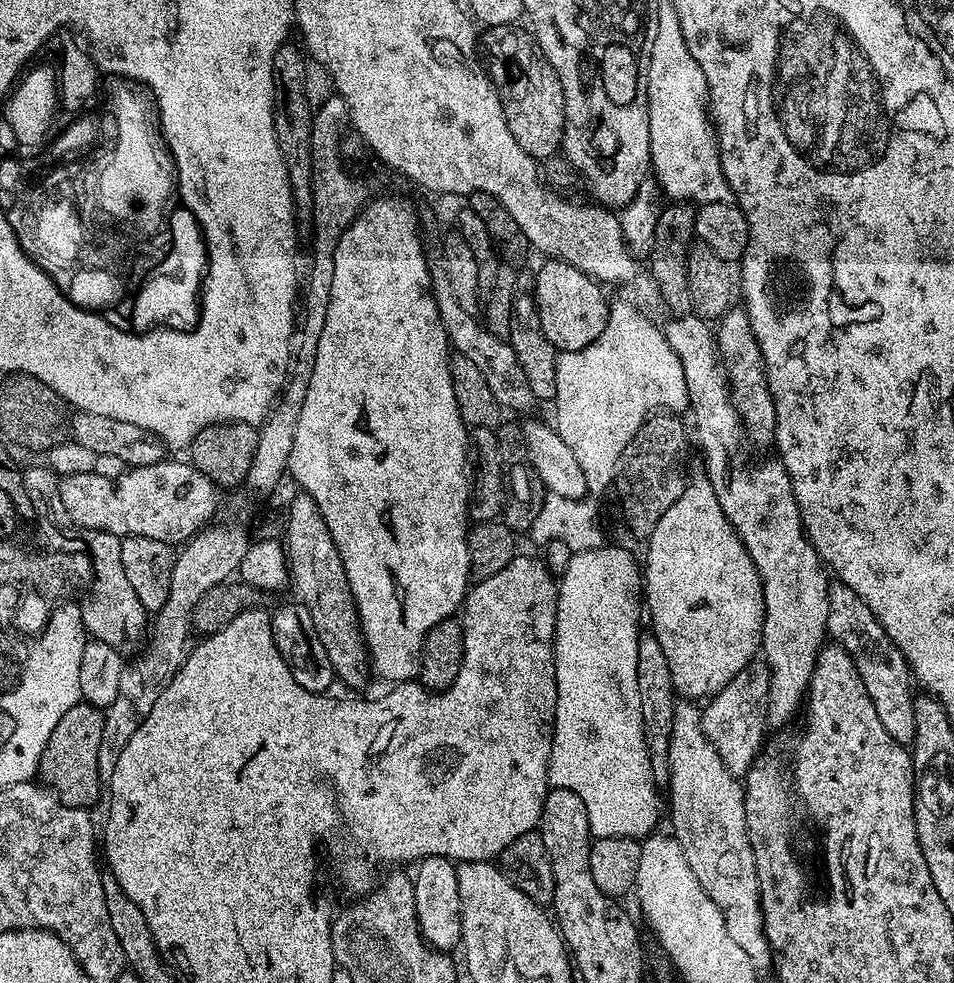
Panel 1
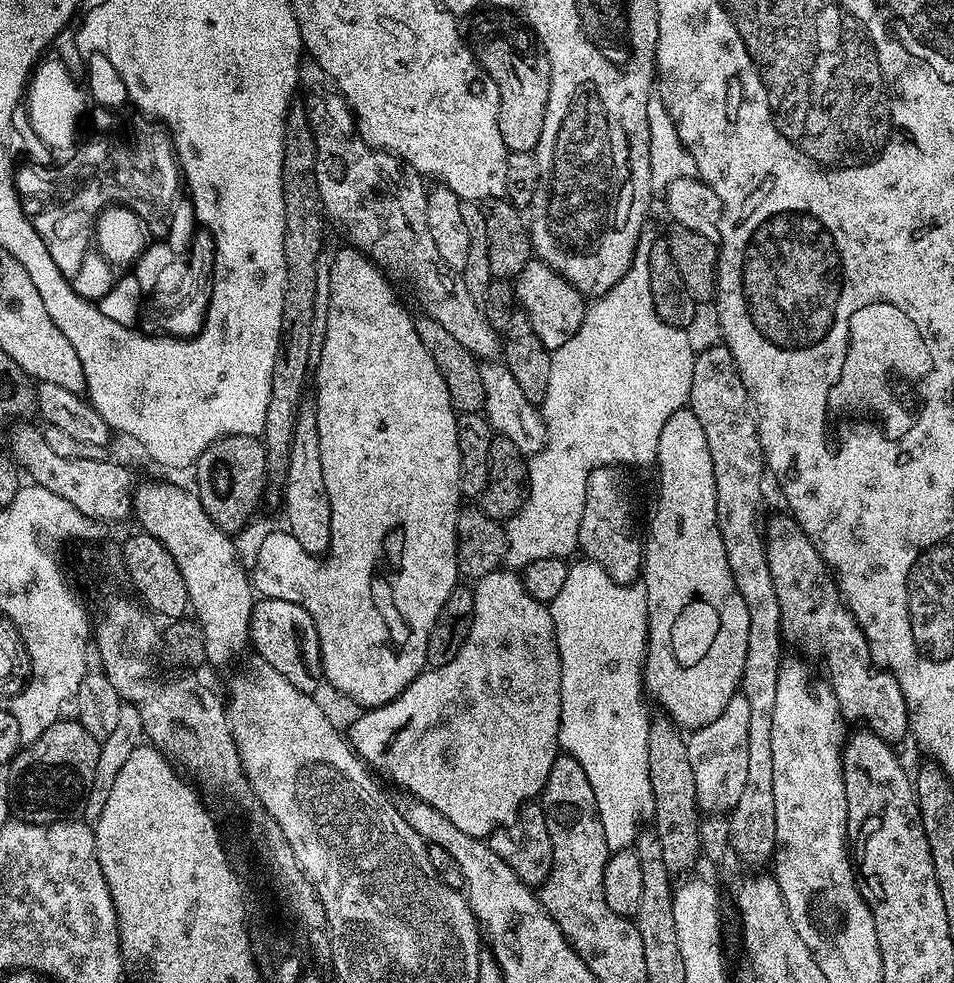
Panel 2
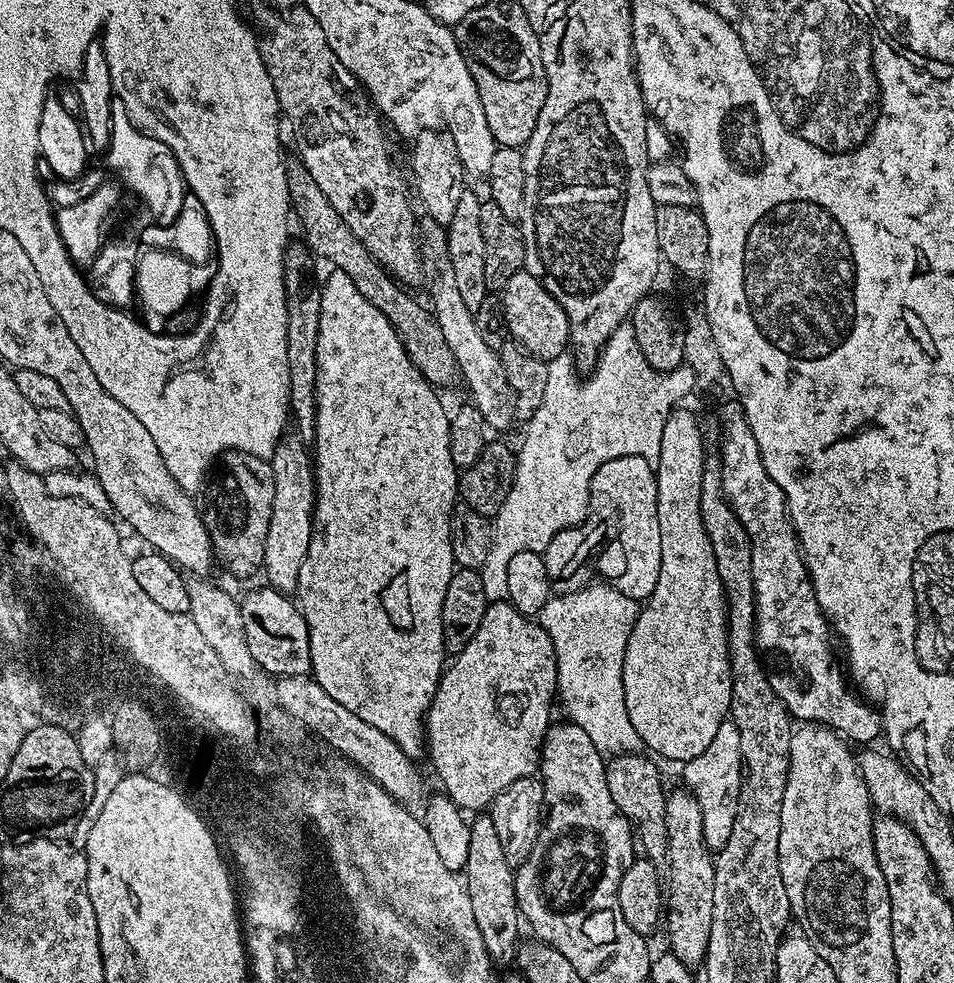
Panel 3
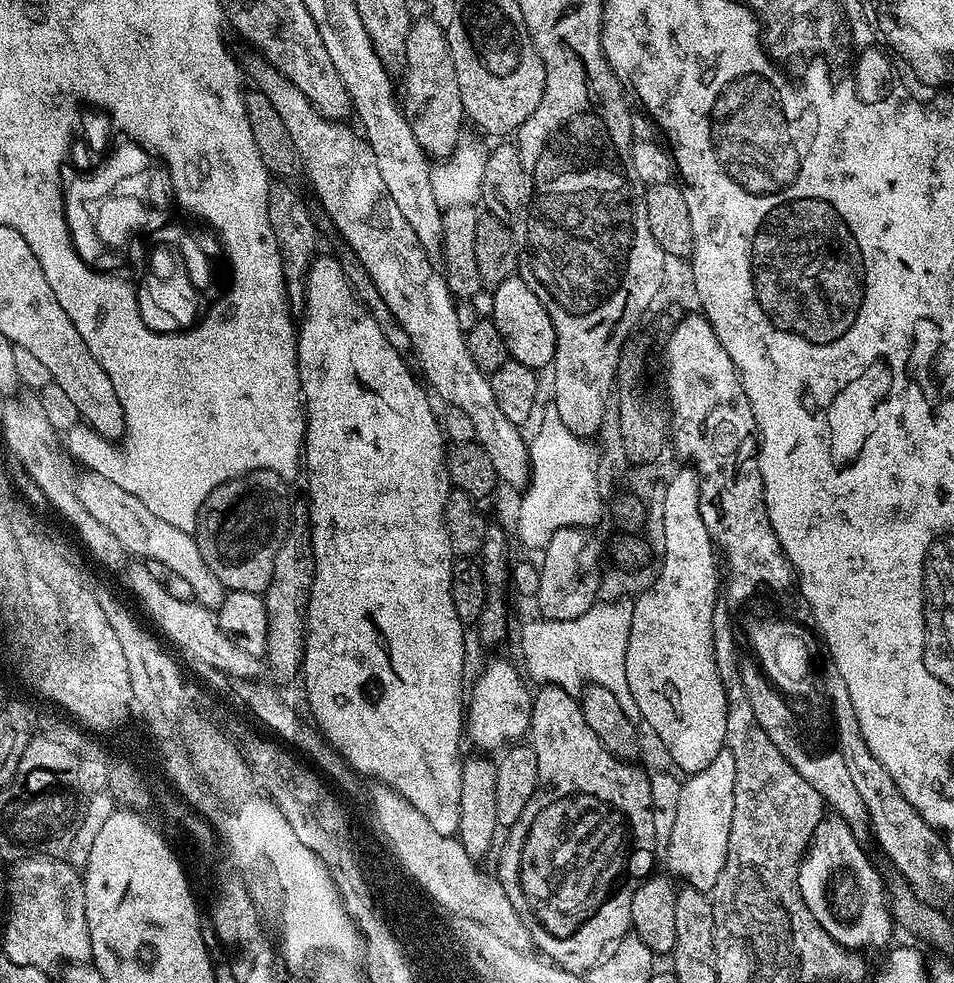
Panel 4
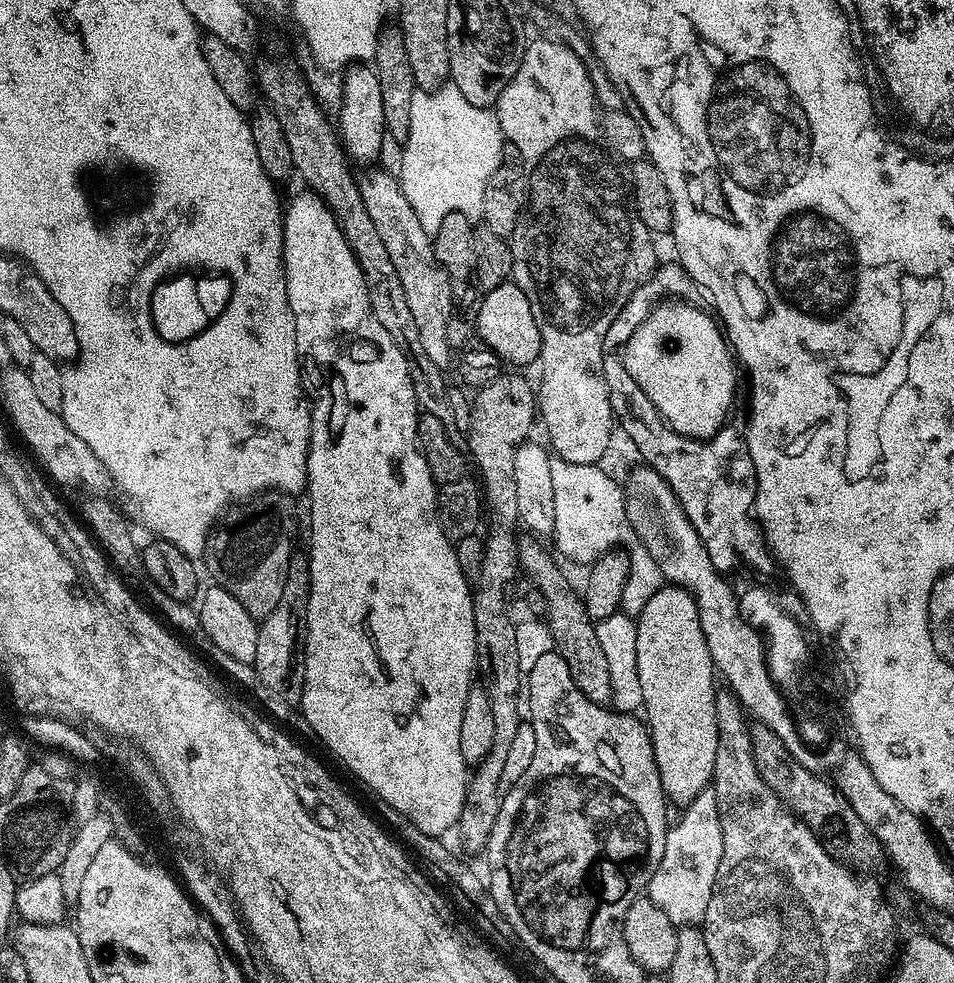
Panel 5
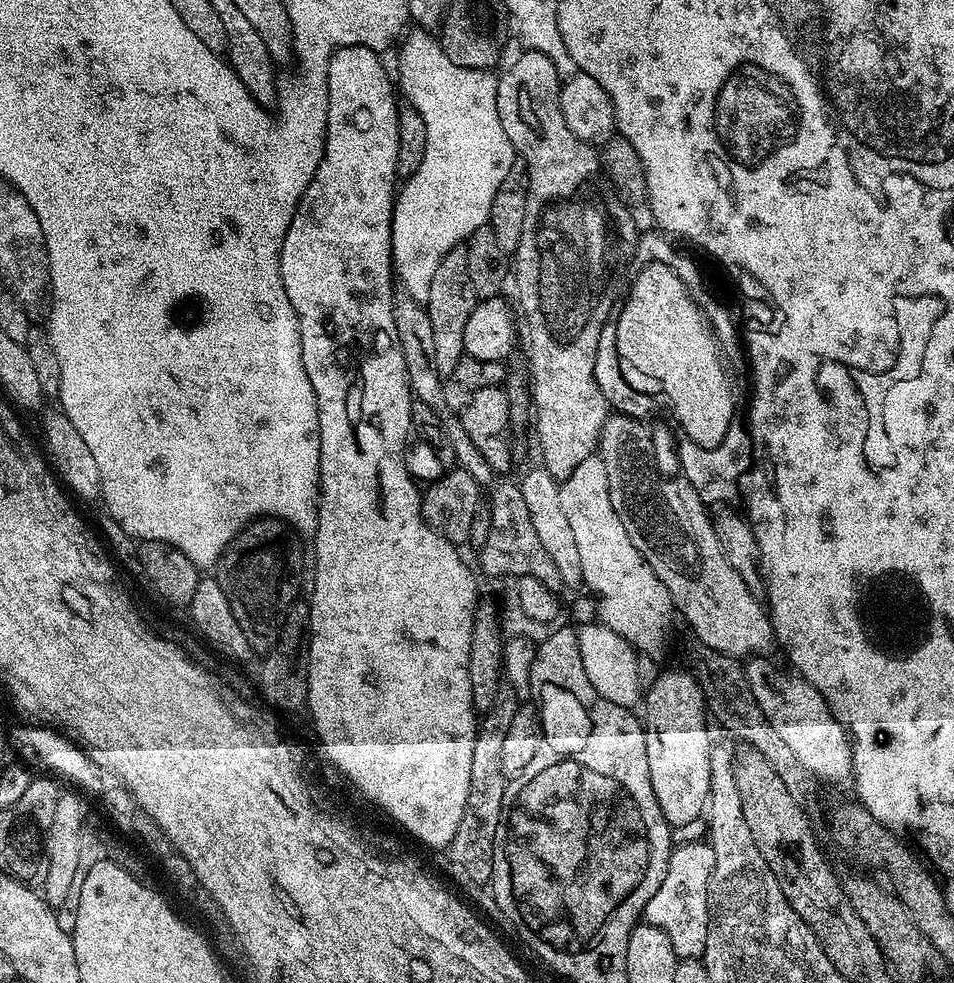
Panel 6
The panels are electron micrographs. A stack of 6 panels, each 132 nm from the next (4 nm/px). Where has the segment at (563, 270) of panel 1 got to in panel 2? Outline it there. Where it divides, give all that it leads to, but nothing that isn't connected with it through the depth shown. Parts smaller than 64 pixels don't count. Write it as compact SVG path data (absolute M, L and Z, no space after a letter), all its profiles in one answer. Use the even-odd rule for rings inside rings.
M535 258L529 260L514 277L514 287L517 305L530 318L530 326L534 326L534 334L542 338L544 348L551 350L562 346L565 342L570 342L574 334L578 334L578 326L582 326L586 298L550 266Z

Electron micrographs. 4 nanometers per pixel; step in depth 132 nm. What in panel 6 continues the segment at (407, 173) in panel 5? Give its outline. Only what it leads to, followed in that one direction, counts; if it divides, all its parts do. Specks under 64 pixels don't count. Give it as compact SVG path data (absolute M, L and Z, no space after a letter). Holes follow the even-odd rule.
M412 30L400 48L396 72L403 99L405 96L408 99L405 101L411 108L418 110L418 114L422 114L422 122L426 122L428 145L426 154L422 154L418 170L403 181L396 206L392 210L392 259L400 262L408 248L412 248L404 269L401 272L399 269L398 280L399 283L400 280L404 283L403 291L407 295L413 300L424 302L428 299L430 282L434 279L434 270L438 270L438 262L442 262L451 248L463 245L474 234L474 230L489 223L494 198L502 182L506 182L506 178L512 173L518 157L516 147L510 142L510 138L506 138L506 130L502 130L502 122L498 118L498 76L495 71L454 66L454 62L446 58L444 48L431 31Z

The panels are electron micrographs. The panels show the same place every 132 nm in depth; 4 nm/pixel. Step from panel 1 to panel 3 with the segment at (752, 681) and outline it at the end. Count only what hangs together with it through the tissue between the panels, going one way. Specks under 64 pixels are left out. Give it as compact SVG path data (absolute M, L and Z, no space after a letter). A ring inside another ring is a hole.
M726 719L718 731L714 733L714 739L710 746L698 754L698 758L683 761L684 780L683 787L692 793L692 797L698 802L698 810L702 810L702 830L704 841L709 849L719 850L730 842L730 833L734 830L734 818L738 814L738 802L740 801L740 785L744 782L744 759L742 758L742 734L738 734L738 726L734 726L732 719Z

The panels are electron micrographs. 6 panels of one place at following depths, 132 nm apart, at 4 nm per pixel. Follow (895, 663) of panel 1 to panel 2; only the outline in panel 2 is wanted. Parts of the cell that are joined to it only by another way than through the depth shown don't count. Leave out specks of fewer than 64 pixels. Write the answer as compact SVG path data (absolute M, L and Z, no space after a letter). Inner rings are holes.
M791 515L767 517L764 528L764 545L766 546L766 558L770 566L770 578L774 582L774 594L778 594L778 606L780 607L780 630L794 644L805 644L813 648L820 655L824 663L826 682L832 688L836 701L840 707L841 717L845 721L861 720L863 727L873 732L878 738L882 738L887 744L900 746L904 736L909 735L908 707L906 698L902 694L902 688L892 677L891 672L877 668L872 662L872 651L846 602L840 596L840 587L836 585L836 578L828 563L814 550L810 538L802 530L802 526Z

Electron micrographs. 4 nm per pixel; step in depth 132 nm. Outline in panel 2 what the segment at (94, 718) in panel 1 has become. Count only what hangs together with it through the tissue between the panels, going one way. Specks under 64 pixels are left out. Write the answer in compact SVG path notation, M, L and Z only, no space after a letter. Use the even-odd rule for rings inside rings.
M71 719L53 722L34 743L21 747L7 769L12 779L14 812L19 819L31 824L55 824L57 820L75 817L83 809L94 782L100 741L80 724L79 719Z

